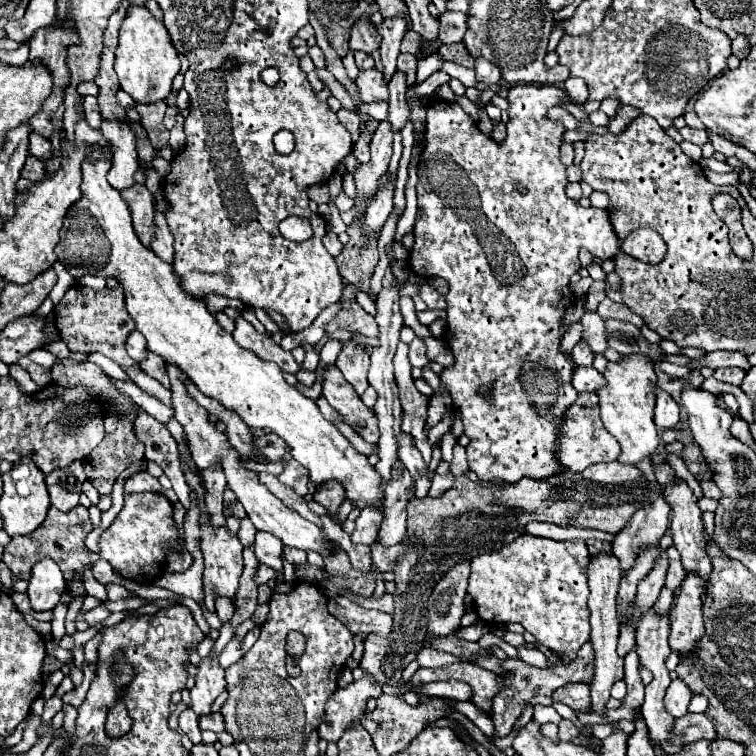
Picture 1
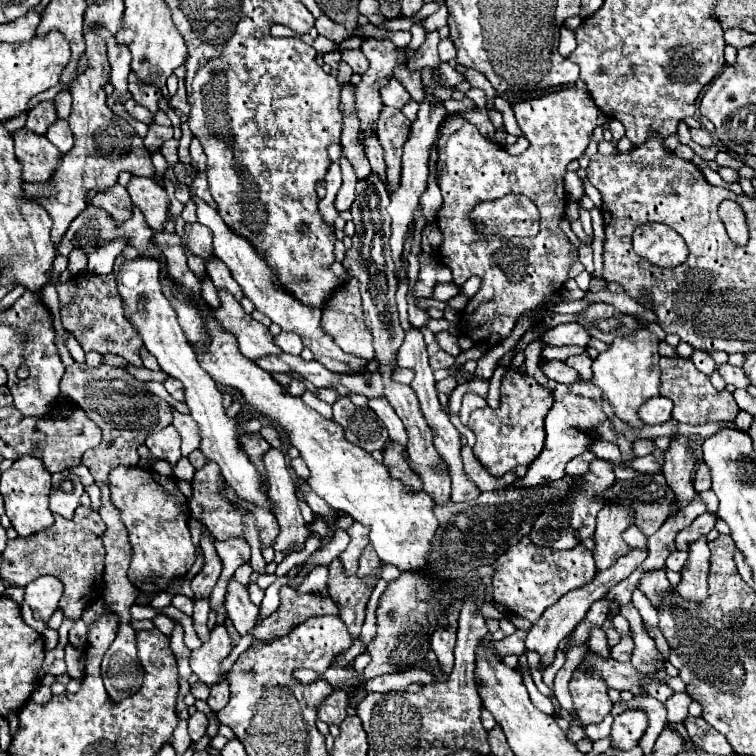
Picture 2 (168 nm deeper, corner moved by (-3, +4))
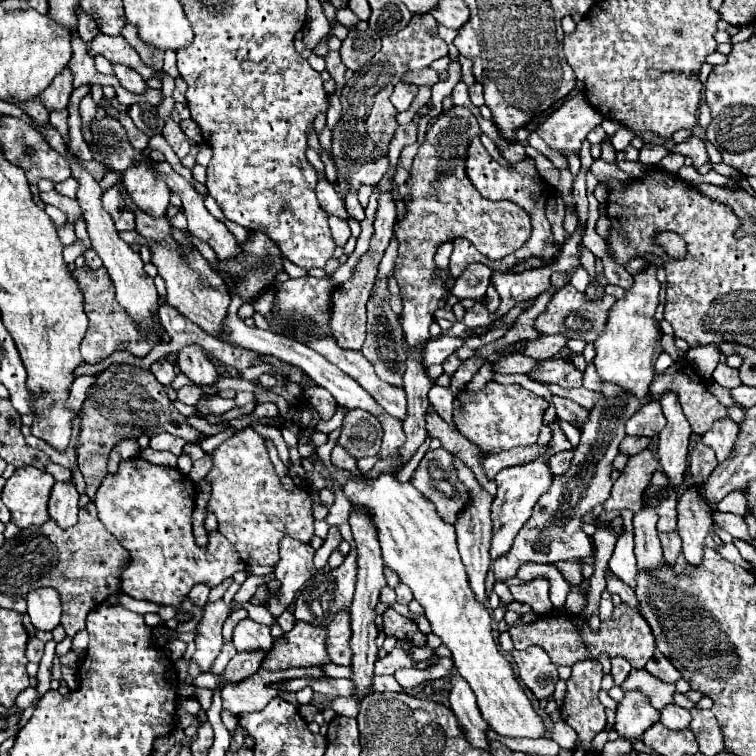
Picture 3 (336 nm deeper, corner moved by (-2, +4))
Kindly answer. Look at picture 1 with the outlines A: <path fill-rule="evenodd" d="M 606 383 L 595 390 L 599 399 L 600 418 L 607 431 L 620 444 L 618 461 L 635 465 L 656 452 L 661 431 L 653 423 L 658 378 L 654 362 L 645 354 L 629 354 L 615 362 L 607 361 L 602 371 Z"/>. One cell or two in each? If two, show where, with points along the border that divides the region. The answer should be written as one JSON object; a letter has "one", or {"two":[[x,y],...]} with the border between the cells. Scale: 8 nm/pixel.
{"A":"one"}

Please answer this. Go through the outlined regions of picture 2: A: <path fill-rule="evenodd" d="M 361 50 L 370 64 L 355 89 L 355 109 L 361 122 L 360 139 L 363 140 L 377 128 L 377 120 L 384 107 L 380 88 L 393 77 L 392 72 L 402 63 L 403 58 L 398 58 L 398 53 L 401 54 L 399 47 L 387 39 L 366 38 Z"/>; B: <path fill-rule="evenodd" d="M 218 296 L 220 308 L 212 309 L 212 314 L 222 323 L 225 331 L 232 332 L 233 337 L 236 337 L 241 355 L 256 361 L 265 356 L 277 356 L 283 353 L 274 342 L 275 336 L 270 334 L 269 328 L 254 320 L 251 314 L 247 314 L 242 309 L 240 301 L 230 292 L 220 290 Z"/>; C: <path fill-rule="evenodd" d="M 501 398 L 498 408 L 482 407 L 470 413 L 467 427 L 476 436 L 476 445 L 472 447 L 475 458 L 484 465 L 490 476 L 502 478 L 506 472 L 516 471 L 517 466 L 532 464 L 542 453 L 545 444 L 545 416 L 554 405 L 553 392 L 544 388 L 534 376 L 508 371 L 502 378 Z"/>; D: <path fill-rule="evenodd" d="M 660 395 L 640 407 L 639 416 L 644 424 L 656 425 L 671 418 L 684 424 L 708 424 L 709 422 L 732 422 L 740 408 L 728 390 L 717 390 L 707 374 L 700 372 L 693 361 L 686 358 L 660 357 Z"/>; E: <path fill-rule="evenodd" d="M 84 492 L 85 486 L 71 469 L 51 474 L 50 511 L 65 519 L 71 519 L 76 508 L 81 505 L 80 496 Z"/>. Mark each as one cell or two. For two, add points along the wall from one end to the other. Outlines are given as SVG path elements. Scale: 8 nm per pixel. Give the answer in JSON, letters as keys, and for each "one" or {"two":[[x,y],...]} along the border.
{"A":"one","B":"one","C":"one","D":{"two":[[660,395],[664,395],[673,403],[672,417]]},"E":"one"}

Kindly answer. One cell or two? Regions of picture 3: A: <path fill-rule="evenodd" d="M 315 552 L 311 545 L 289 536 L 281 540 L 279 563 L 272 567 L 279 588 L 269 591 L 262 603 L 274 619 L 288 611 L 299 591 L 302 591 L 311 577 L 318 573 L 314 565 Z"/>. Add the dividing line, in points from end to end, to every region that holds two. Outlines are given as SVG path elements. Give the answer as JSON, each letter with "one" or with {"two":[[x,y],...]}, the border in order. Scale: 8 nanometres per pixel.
{"A":"one"}

